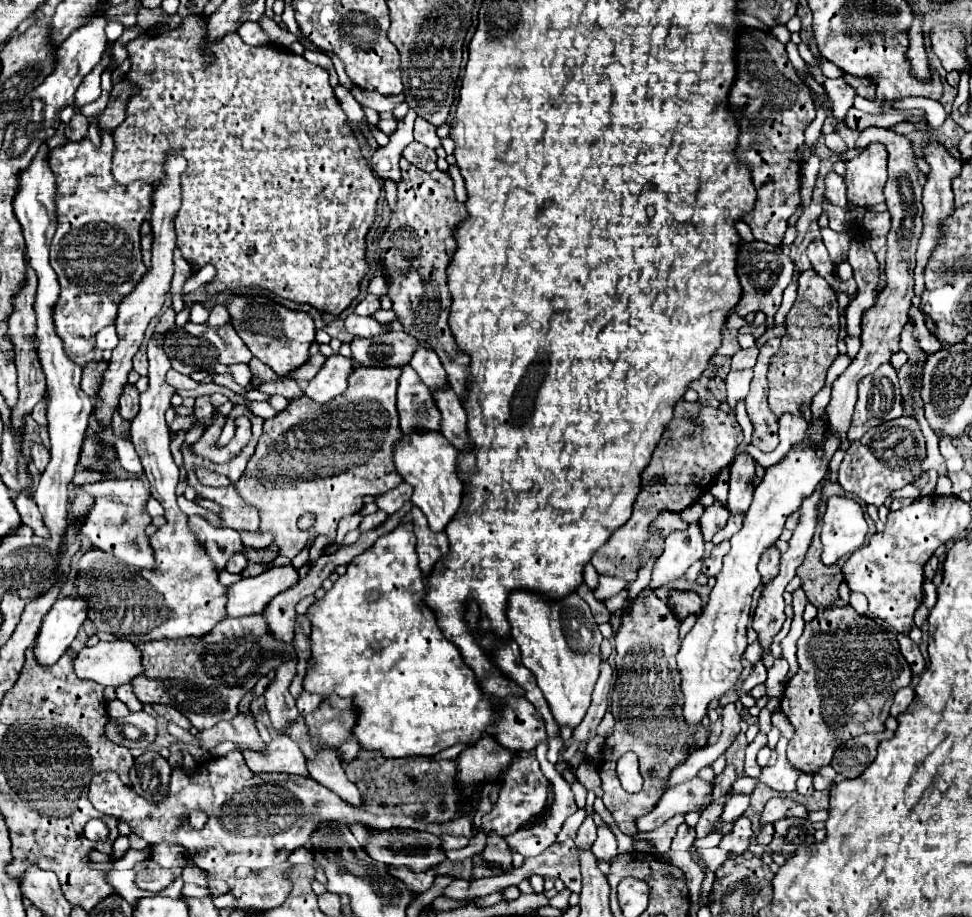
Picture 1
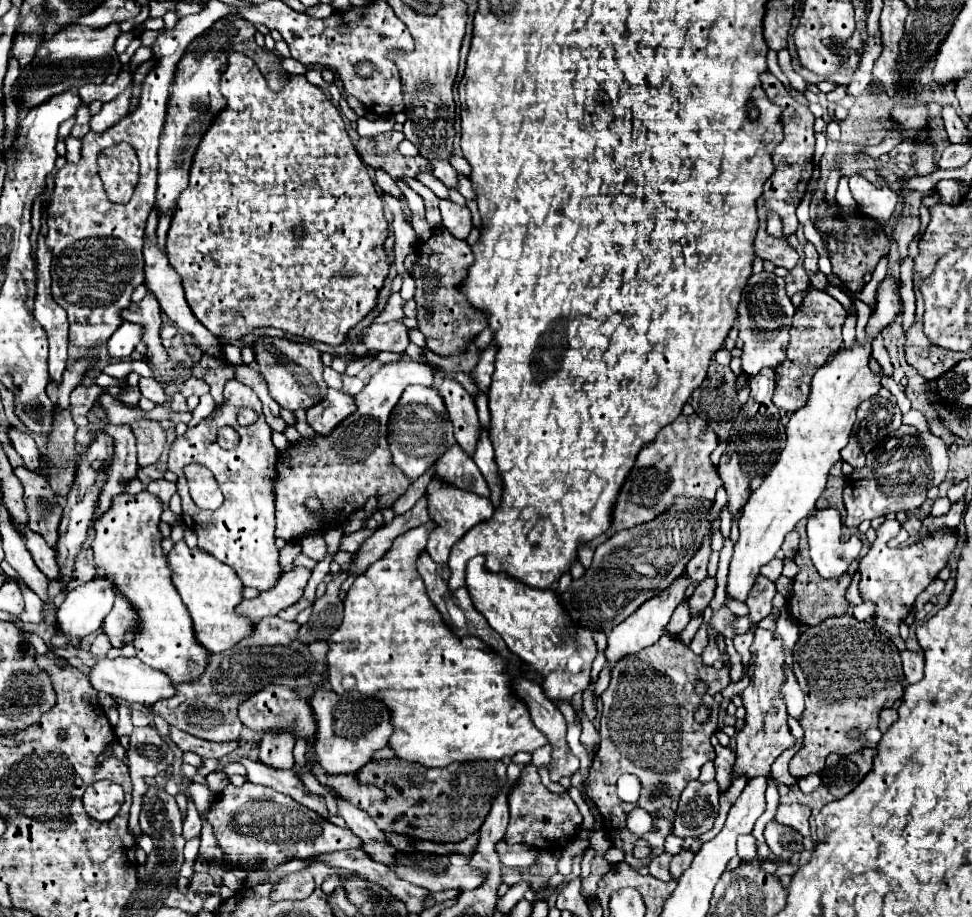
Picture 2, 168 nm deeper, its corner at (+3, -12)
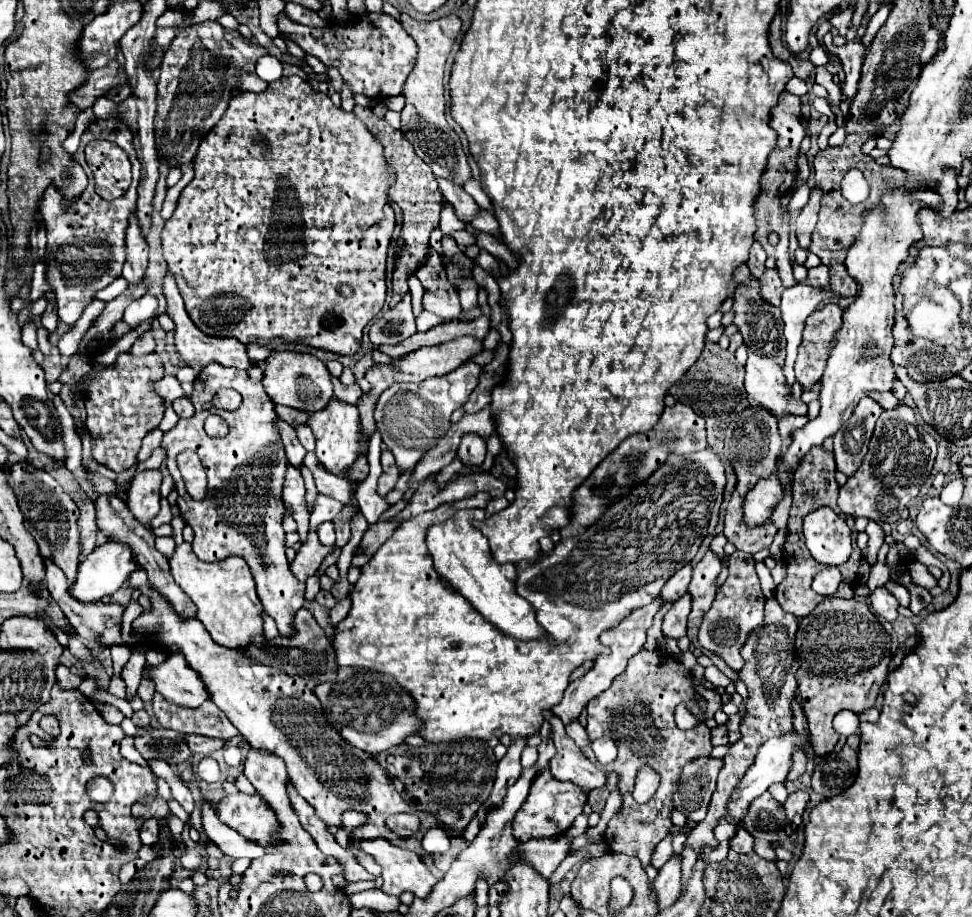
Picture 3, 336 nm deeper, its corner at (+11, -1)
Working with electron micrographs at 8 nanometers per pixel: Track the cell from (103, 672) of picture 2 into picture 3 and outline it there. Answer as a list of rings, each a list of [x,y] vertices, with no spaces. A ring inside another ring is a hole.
[[[174,652],[157,666],[146,665],[148,672],[156,684],[156,692],[160,692],[168,702],[182,708],[200,708],[202,702],[210,700],[208,690],[204,688],[204,680],[196,670],[192,670],[186,658],[180,652]]]

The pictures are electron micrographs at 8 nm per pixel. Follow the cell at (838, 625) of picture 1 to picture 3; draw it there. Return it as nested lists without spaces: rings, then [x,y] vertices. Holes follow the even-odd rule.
[[[826,598],[800,620],[796,632],[796,654],[800,658],[796,678],[808,720],[810,746],[816,756],[824,756],[832,752],[840,740],[840,734],[832,726],[834,716],[842,710],[860,714],[878,698],[892,660],[890,636],[878,616],[870,610],[868,602],[854,598]]]

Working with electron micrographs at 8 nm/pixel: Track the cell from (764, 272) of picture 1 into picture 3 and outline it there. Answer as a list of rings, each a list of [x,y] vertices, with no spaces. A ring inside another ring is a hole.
[[[750,278],[750,286],[738,288],[734,296],[736,296],[736,302],[732,306],[732,310],[736,312],[734,324],[738,326],[738,332],[748,344],[748,362],[746,362],[748,404],[760,406],[776,418],[782,418],[788,414],[806,416],[808,406],[802,400],[792,396],[792,388],[786,386],[786,378],[782,372],[784,358],[786,358],[786,338],[782,336],[784,322],[780,318],[780,308],[764,304],[764,300],[760,298],[760,284],[754,278]]]

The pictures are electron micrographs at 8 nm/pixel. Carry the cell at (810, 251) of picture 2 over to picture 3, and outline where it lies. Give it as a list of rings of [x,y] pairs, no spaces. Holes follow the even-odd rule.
[[[812,186],[810,202],[800,210],[800,214],[796,218],[796,238],[798,238],[800,248],[804,248],[804,250],[808,250],[808,246],[810,246],[810,234],[818,220],[820,200],[822,200],[822,190],[818,186]]]

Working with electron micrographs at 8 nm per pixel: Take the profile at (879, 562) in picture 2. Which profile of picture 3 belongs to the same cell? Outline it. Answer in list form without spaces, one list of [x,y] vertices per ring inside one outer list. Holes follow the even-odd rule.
[[[870,522],[868,528],[866,528],[866,534],[870,538],[870,546],[868,546],[868,562],[876,562],[876,556],[884,544],[884,530],[880,528],[880,524],[874,524]]]

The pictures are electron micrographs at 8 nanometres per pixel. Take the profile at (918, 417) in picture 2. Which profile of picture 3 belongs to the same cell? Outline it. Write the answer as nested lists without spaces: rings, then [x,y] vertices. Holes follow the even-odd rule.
[[[868,392],[866,396],[870,396],[876,402],[880,402],[880,406],[886,410],[893,409],[899,404],[898,399],[892,392]]]

